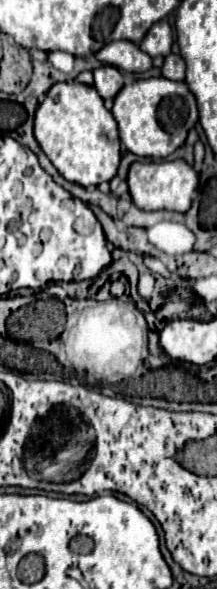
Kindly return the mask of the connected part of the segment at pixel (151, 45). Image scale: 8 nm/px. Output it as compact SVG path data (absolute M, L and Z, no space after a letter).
M158 21L148 31L144 41L140 43L140 49L144 53L148 53L150 57L156 57L156 55L164 57L164 55L168 55L170 47L172 47L172 29L170 29L168 21Z

